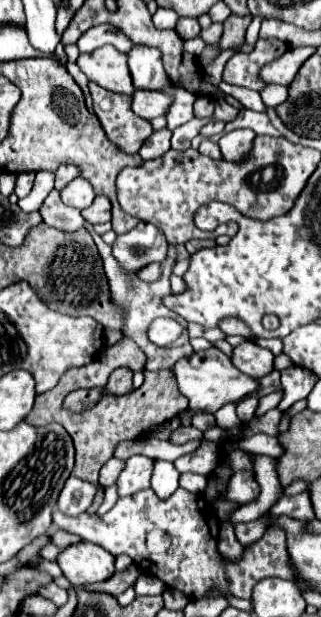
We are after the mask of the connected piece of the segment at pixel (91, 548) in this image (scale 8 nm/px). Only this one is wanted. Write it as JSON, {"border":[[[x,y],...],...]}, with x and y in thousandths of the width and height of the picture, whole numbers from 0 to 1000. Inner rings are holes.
{"border":[[[249,877],[181,900],[181,916],[224,948],[280,948],[343,938],[355,922],[355,903],[299,880]]]}

